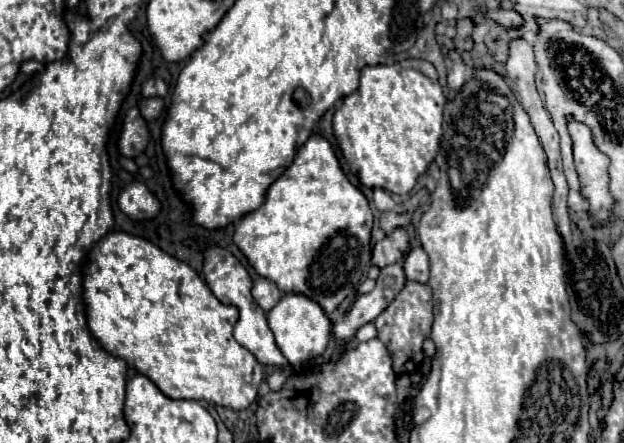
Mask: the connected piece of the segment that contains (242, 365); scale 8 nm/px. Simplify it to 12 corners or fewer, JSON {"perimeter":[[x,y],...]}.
{"perimeter":[[145,238],[83,272],[95,340],[173,400],[255,402],[239,308]]}

